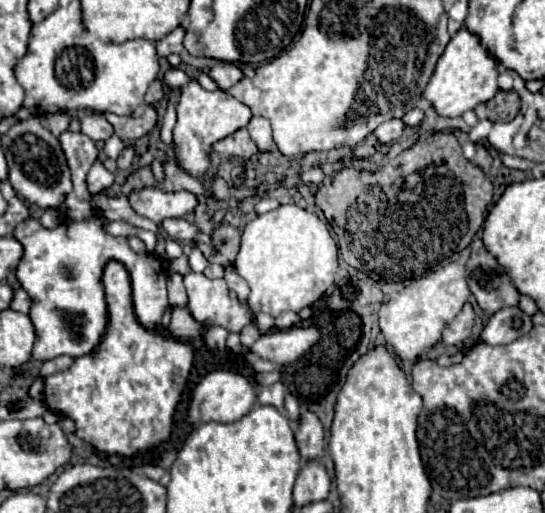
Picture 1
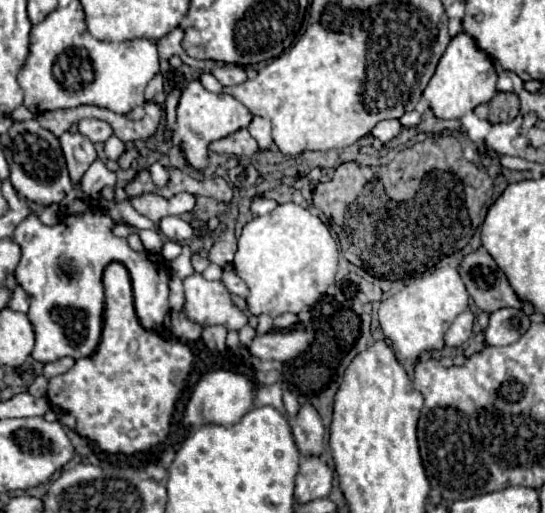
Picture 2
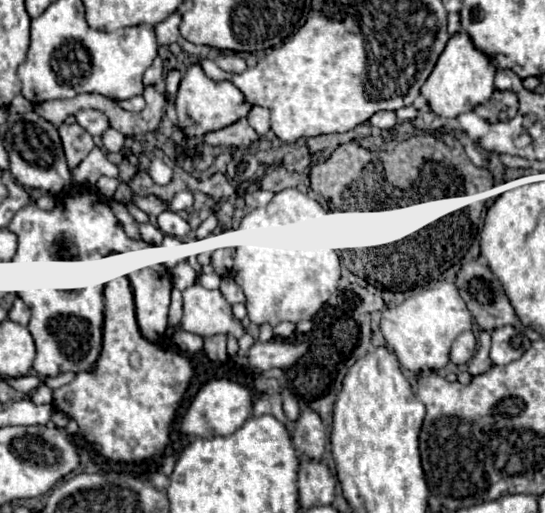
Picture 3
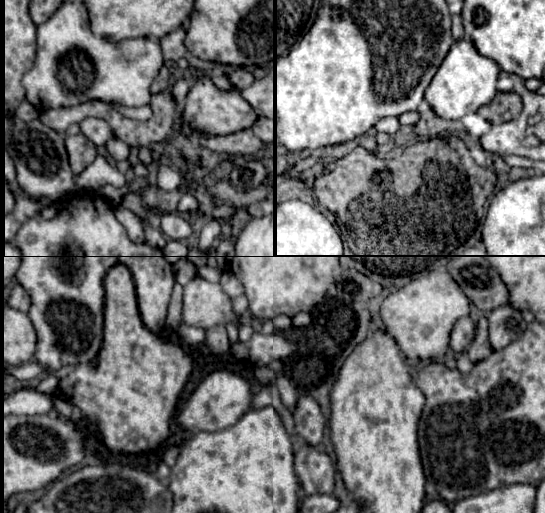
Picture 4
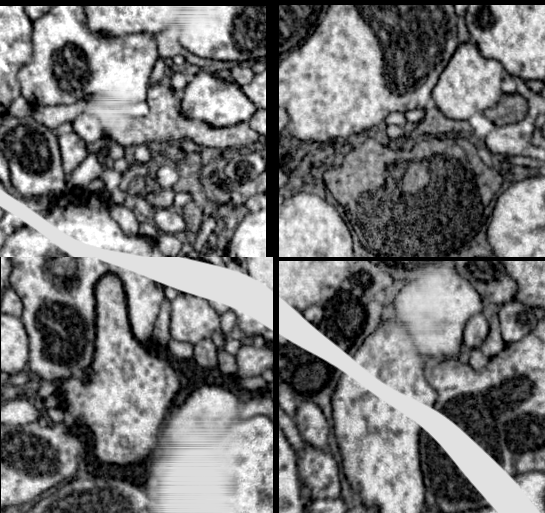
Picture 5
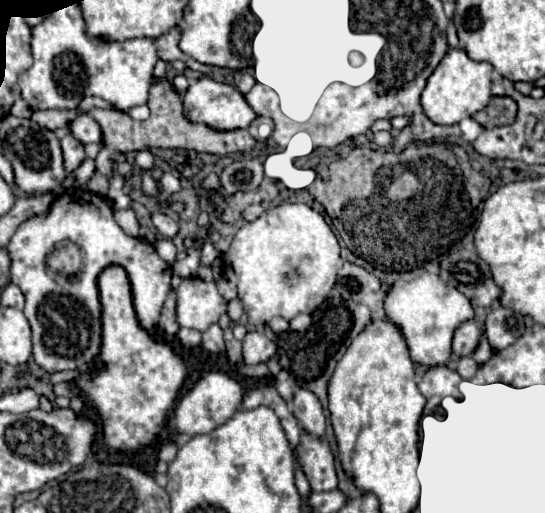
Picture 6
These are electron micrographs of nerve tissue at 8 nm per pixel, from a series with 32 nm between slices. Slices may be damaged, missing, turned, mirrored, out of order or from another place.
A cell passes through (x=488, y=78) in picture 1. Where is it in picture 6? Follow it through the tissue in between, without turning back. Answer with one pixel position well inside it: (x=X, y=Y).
(x=459, y=88)

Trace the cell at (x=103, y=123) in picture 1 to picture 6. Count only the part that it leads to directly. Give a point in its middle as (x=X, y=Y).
(x=87, y=130)

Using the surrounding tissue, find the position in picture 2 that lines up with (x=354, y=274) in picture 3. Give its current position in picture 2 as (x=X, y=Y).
(x=352, y=261)

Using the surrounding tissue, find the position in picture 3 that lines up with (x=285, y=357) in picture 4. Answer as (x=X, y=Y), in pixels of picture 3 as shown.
(x=286, y=365)

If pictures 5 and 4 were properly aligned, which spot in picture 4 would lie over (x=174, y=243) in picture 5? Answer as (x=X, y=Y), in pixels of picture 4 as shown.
(x=177, y=248)

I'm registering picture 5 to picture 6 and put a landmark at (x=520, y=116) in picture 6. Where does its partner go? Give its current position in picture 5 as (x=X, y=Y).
(x=530, y=114)

